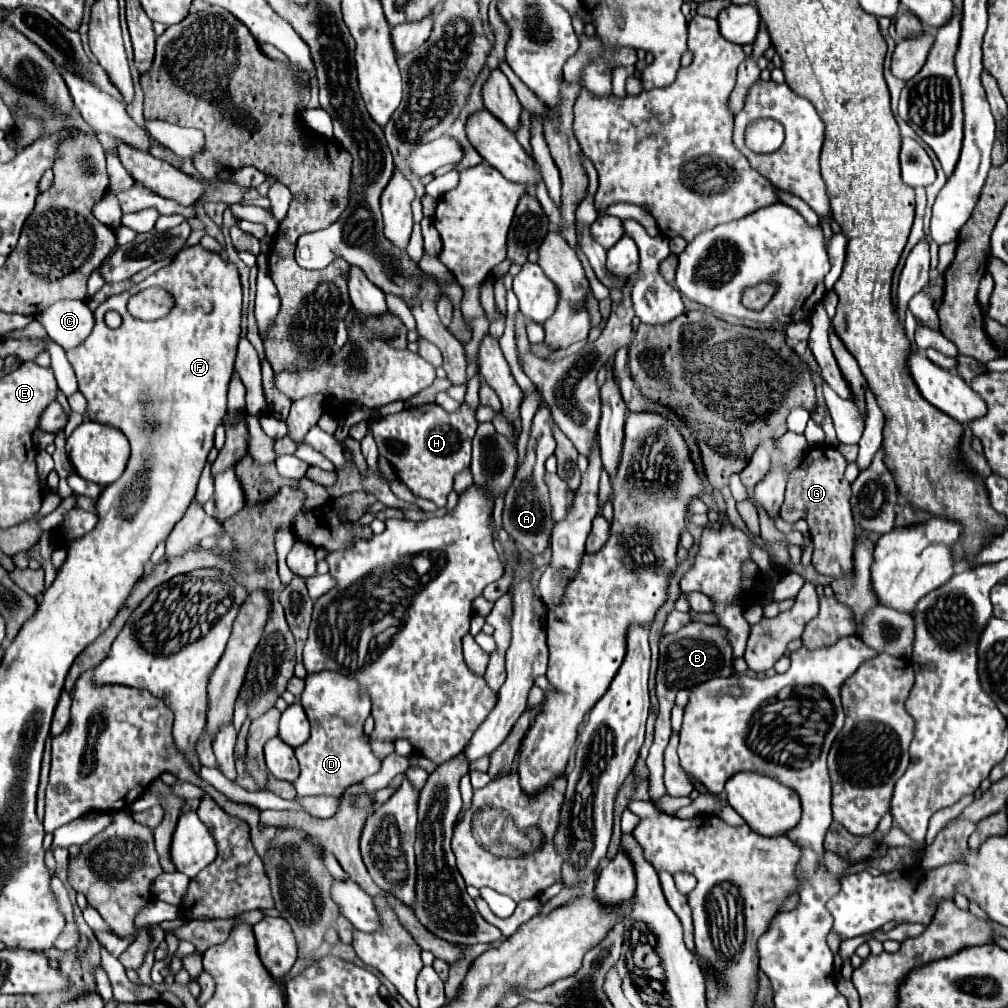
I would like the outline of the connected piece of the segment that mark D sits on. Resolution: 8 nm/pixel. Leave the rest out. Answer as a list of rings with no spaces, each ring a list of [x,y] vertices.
[[[336,671],[308,675],[300,703],[308,715],[312,733],[310,739],[296,749],[296,759],[302,769],[300,777],[294,781],[298,797],[340,797],[346,787],[380,771],[380,759],[372,753],[370,743],[364,739],[364,721],[370,715],[370,701],[368,697],[360,699],[358,683],[354,683],[354,679]]]

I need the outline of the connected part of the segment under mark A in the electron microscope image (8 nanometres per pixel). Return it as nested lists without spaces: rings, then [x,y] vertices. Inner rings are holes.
[[[542,405],[534,419],[532,419],[532,427],[530,427],[530,439],[526,445],[526,455],[524,461],[520,463],[512,485],[508,487],[506,495],[504,495],[504,511],[502,511],[502,527],[506,529],[506,533],[514,539],[516,547],[520,551],[528,551],[530,555],[542,555],[548,545],[550,545],[550,537],[554,531],[556,521],[550,517],[552,513],[552,505],[550,505],[550,493],[548,493],[548,485],[544,481],[546,469],[544,463],[546,459],[554,453],[554,437],[552,437],[552,417],[546,405]]]

